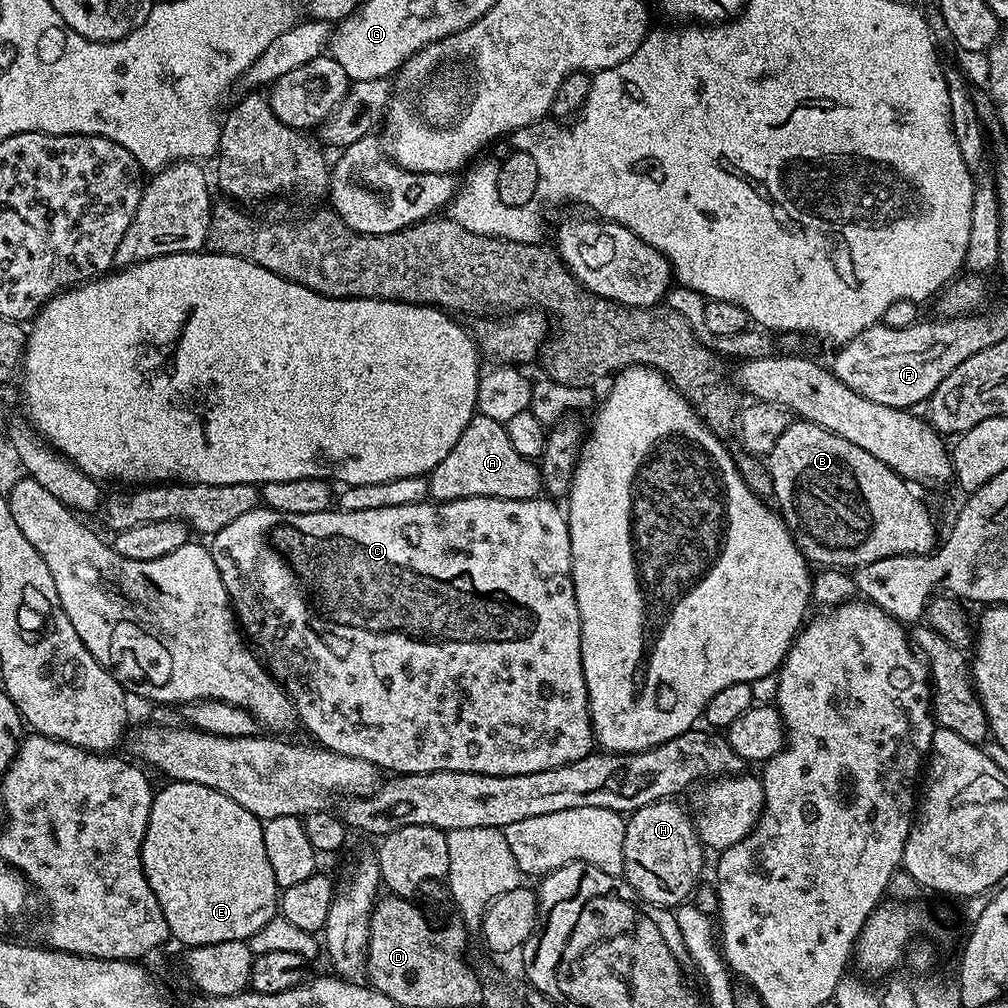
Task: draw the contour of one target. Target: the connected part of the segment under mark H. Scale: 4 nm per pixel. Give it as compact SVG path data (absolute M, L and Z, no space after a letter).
M669 798L667 800L655 800L653 804L647 804L642 806L636 812L631 813L627 817L627 824L625 826L625 850L624 850L624 871L622 873L628 885L635 890L642 898L646 898L646 902L651 904L658 904L661 906L679 906L689 899L695 893L698 885L701 883L702 877L700 875L704 872L704 855L706 855L706 849L703 841L700 840L700 835L696 833L696 826L693 817L690 815L689 809L684 808L675 799Z

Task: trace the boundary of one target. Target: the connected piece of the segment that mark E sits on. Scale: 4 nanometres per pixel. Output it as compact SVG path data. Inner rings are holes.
M173 780L152 797L152 809L146 826L140 857L146 882L166 914L171 939L181 940L184 946L251 941L254 933L278 912L278 889L270 858L266 858L264 825L250 810L238 806L226 794L210 786Z

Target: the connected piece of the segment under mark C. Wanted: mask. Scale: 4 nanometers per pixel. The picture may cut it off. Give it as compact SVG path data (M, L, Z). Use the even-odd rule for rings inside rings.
M471 496L461 500L421 500L419 504L404 506L382 506L382 510L350 510L342 512L329 510L318 514L290 514L279 512L267 506L257 506L242 518L234 518L228 526L222 526L216 535L211 537L210 551L214 558L214 566L218 566L218 574L222 574L222 586L226 586L226 594L232 599L232 606L243 635L250 641L251 647L258 653L265 668L279 684L284 685L285 692L292 699L296 708L297 721L316 736L315 743L329 752L337 752L350 758L358 758L370 762L388 774L409 776L415 772L477 772L491 776L517 776L518 774L534 774L542 770L554 770L558 766L566 766L570 762L578 762L586 758L594 748L592 719L588 709L588 691L582 674L582 650L580 649L580 615L578 602L574 598L574 582L572 581L572 551L570 550L570 530L565 509L560 508L555 499L537 498L535 500L499 500L489 496Z

